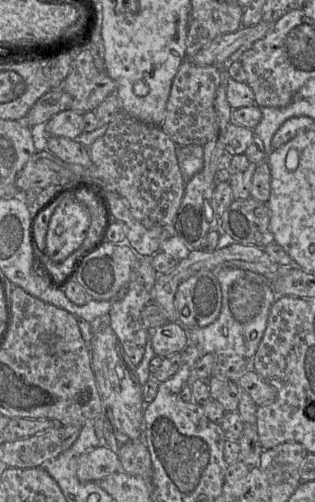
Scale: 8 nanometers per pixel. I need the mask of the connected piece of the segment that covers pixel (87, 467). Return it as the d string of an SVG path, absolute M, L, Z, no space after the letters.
M99 445L77 458L76 474L81 481L99 481L118 471L123 470L117 451L106 446Z

